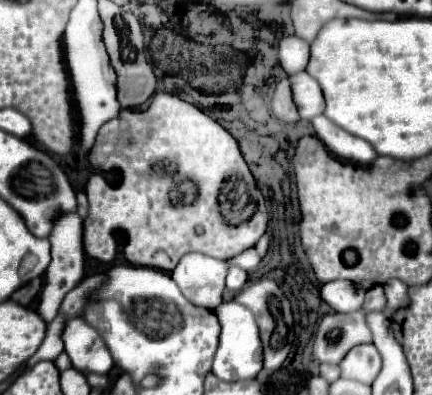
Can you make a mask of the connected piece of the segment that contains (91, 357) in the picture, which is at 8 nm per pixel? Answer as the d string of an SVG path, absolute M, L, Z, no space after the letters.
M75 317L67 323L63 331L65 351L75 369L83 373L109 373L113 359L103 345L99 333L91 329L81 317Z

